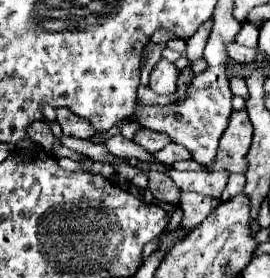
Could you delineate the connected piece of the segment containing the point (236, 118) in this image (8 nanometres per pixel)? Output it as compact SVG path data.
M246 108L242 110L232 110L230 114L230 122L228 122L228 128L224 130L222 138L220 138L220 148L218 148L218 158L212 166L205 166L209 170L228 170L228 172L244 172L246 170L246 152L248 152L248 146L252 142L252 124L250 124L250 118L246 114Z

